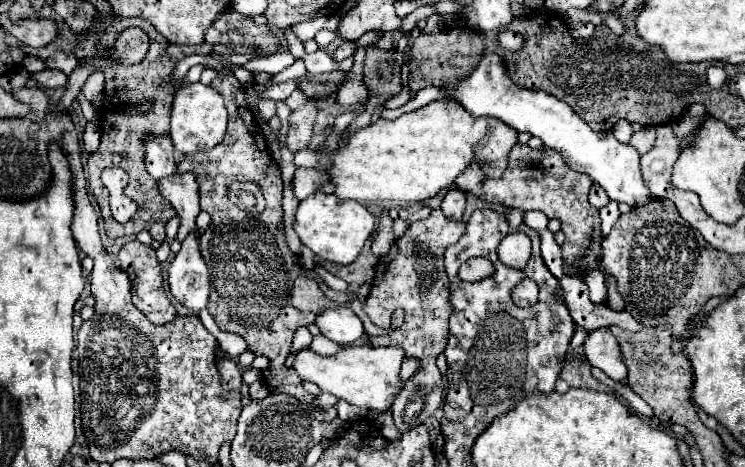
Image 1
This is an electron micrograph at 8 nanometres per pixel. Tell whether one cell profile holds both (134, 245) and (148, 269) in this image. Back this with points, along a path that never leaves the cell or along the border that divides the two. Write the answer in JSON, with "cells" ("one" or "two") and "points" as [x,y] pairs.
{"cells":"one","points":[[143,255]]}

